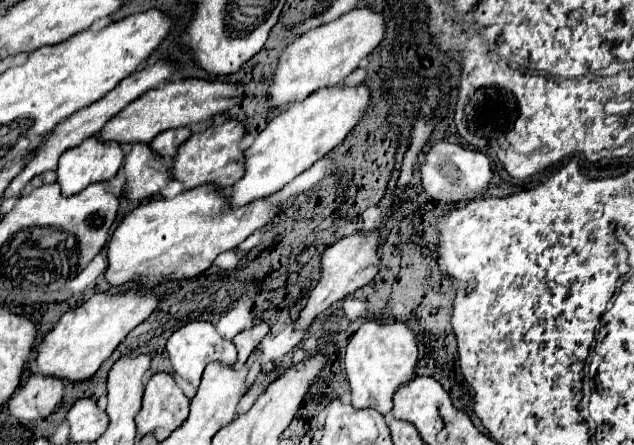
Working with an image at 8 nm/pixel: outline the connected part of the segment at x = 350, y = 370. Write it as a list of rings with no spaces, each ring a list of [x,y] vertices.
[[[364,322],[360,330],[352,336],[346,350],[346,374],[352,392],[354,408],[374,408],[382,412],[382,416],[390,416],[392,412],[392,396],[394,392],[408,384],[414,378],[414,366],[418,360],[418,346],[414,332],[402,324],[378,324]]]

